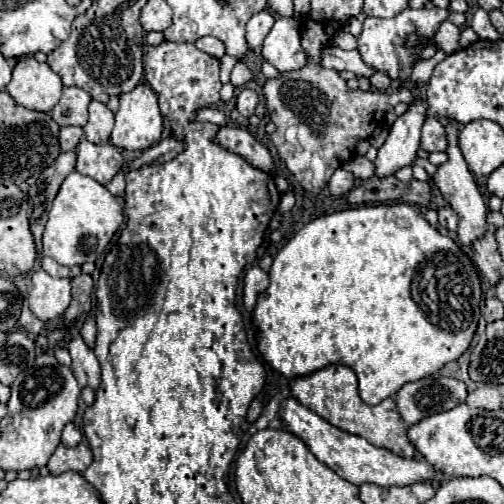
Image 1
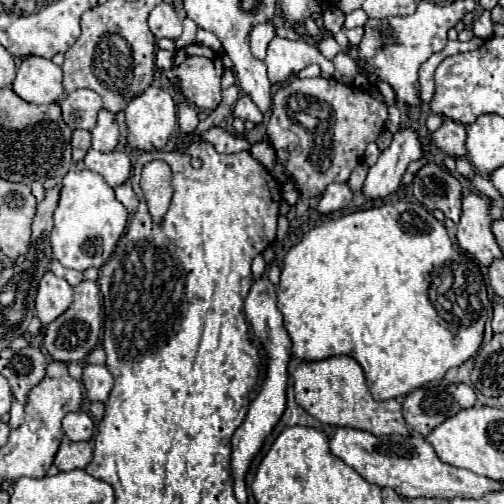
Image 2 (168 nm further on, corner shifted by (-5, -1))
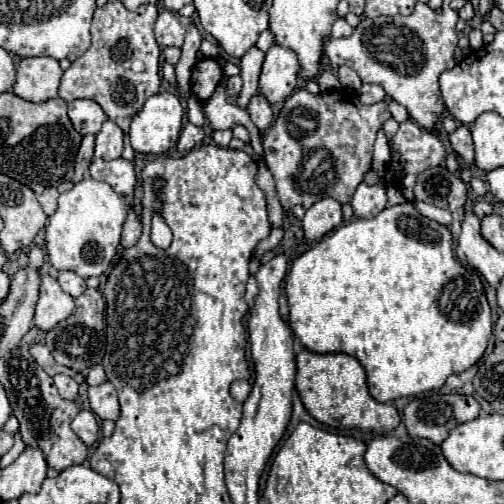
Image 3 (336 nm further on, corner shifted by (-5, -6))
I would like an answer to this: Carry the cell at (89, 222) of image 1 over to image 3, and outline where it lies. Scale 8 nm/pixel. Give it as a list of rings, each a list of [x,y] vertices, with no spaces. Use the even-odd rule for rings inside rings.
[[[86,176],[82,182],[74,184],[72,190],[60,194],[58,210],[54,216],[50,216],[46,224],[44,246],[50,264],[60,272],[72,270],[82,278],[104,274],[118,252],[120,232],[126,222],[126,216],[126,202],[112,190],[112,186]]]

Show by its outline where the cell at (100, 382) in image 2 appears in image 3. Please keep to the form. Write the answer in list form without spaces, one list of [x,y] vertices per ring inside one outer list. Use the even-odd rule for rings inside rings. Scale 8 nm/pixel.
[[[104,382],[100,386],[90,386],[88,388],[88,400],[90,400],[92,412],[96,412],[102,420],[116,422],[120,418],[118,396],[116,396],[116,390],[110,382]]]

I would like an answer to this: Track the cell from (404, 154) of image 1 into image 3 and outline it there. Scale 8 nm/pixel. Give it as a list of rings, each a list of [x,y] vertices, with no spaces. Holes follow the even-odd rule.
[[[360,184],[352,196],[352,210],[358,218],[374,218],[386,208],[386,190],[380,184]]]

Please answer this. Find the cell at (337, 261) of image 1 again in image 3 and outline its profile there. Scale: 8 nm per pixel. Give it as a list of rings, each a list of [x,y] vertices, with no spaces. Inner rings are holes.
[[[402,202],[390,208],[384,208],[378,216],[364,220],[364,218],[356,218],[348,224],[338,226],[336,230],[328,232],[314,248],[310,248],[308,252],[304,252],[302,256],[298,256],[292,262],[290,272],[286,274],[286,296],[288,296],[288,306],[290,306],[290,328],[294,332],[294,336],[300,340],[300,344],[312,352],[318,354],[330,354],[330,352],[344,352],[350,354],[354,358],[360,360],[360,364],[366,368],[366,376],[368,376],[368,390],[372,394],[374,400],[378,402],[390,402],[396,398],[408,398],[408,396],[416,396],[422,392],[430,392],[430,390],[438,390],[444,386],[446,378],[450,374],[460,374],[468,368],[472,368],[484,354],[488,340],[492,336],[492,316],[490,316],[490,306],[486,302],[486,294],[482,288],[482,282],[478,278],[476,272],[468,272],[456,258],[452,252],[452,234],[446,226],[424,218],[416,206],[412,202]]]

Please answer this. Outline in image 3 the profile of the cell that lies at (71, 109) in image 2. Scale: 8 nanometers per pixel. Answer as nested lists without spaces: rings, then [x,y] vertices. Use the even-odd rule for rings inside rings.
[[[74,100],[68,104],[68,116],[80,134],[98,134],[106,114],[94,100]]]

